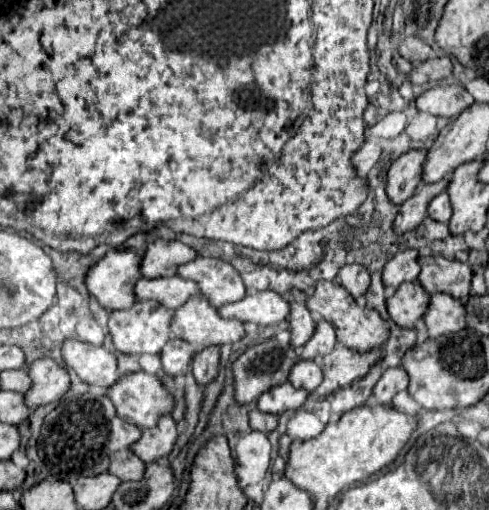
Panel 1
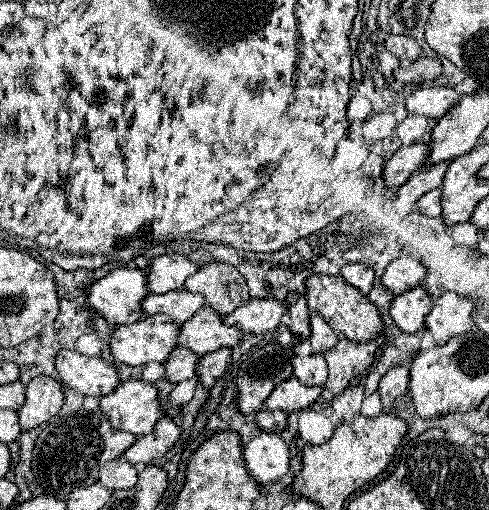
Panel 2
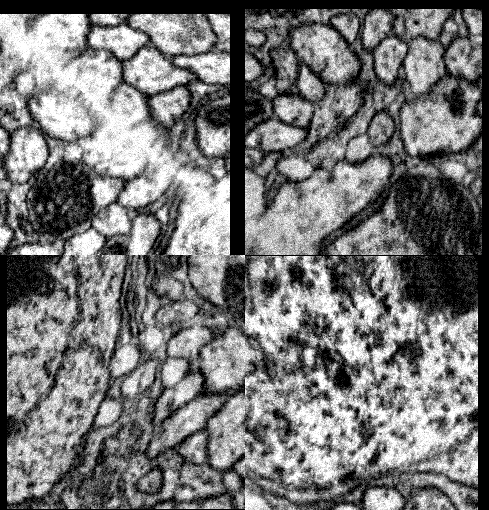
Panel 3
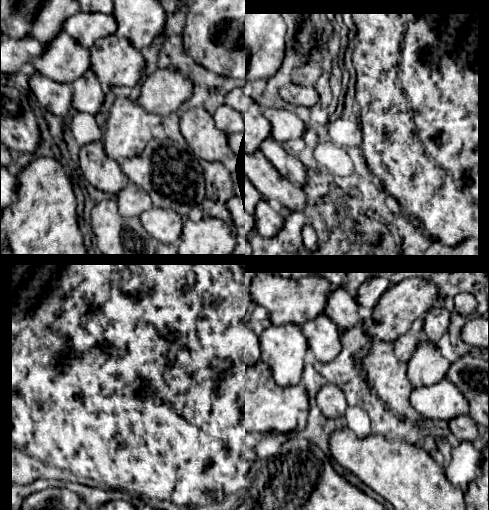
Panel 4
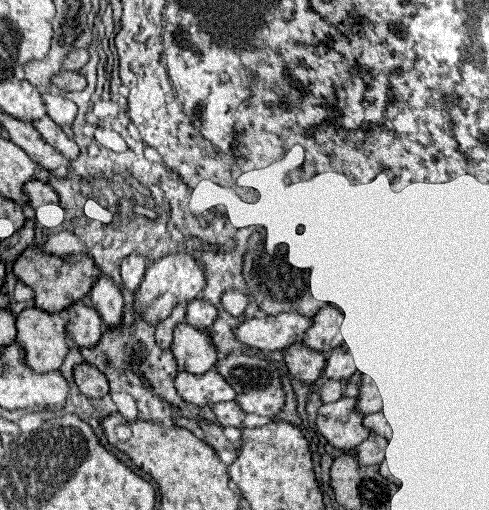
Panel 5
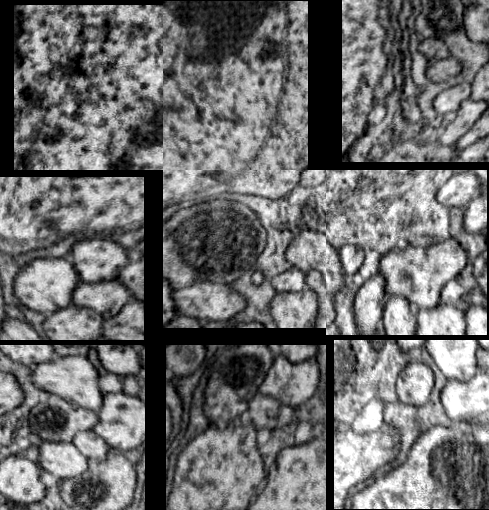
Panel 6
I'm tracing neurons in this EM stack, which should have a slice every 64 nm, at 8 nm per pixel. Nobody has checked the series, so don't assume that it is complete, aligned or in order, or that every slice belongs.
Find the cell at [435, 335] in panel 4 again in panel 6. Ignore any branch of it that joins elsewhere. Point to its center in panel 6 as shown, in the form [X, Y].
[293, 280]

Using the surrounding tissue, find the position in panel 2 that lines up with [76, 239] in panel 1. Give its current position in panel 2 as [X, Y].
[84, 258]

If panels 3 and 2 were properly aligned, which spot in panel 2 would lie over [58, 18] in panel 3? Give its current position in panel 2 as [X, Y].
[106, 285]

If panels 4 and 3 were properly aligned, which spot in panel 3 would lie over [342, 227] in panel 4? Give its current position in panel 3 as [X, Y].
[123, 462]

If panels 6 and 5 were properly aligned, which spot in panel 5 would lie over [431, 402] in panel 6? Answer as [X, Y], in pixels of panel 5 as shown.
[76, 393]

